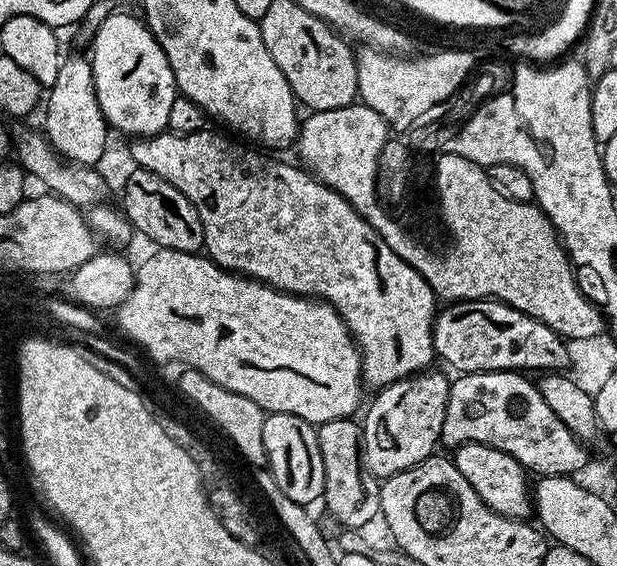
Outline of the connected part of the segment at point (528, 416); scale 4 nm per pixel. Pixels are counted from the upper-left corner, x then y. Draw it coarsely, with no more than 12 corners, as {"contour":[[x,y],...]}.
{"contour":[[521,371],[462,373],[440,444],[510,453],[530,474],[591,460]]}

